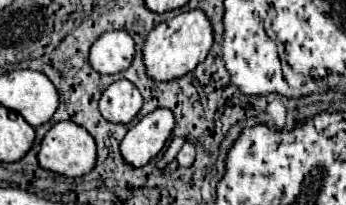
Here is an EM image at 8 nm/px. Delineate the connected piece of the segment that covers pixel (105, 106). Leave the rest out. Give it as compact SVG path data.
M116 80L112 82L102 98L100 98L100 112L106 120L128 124L142 108L142 94L130 80Z

